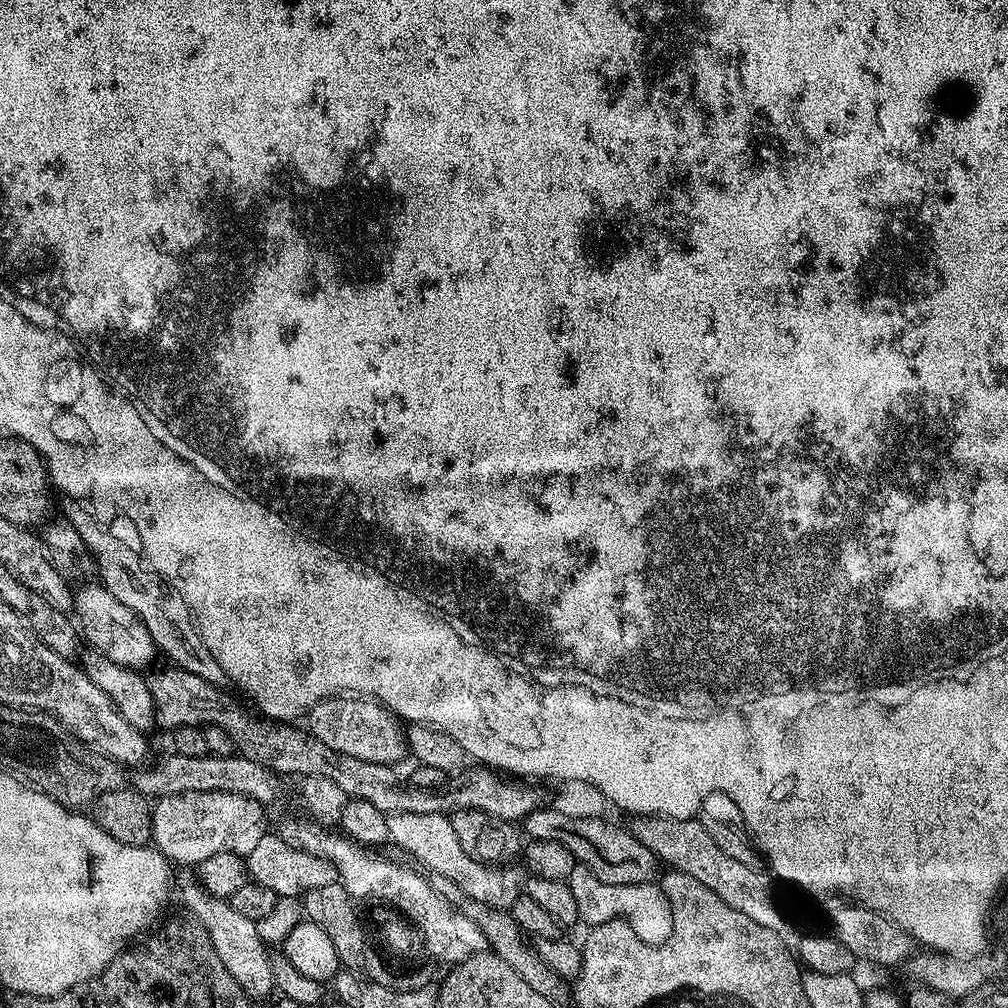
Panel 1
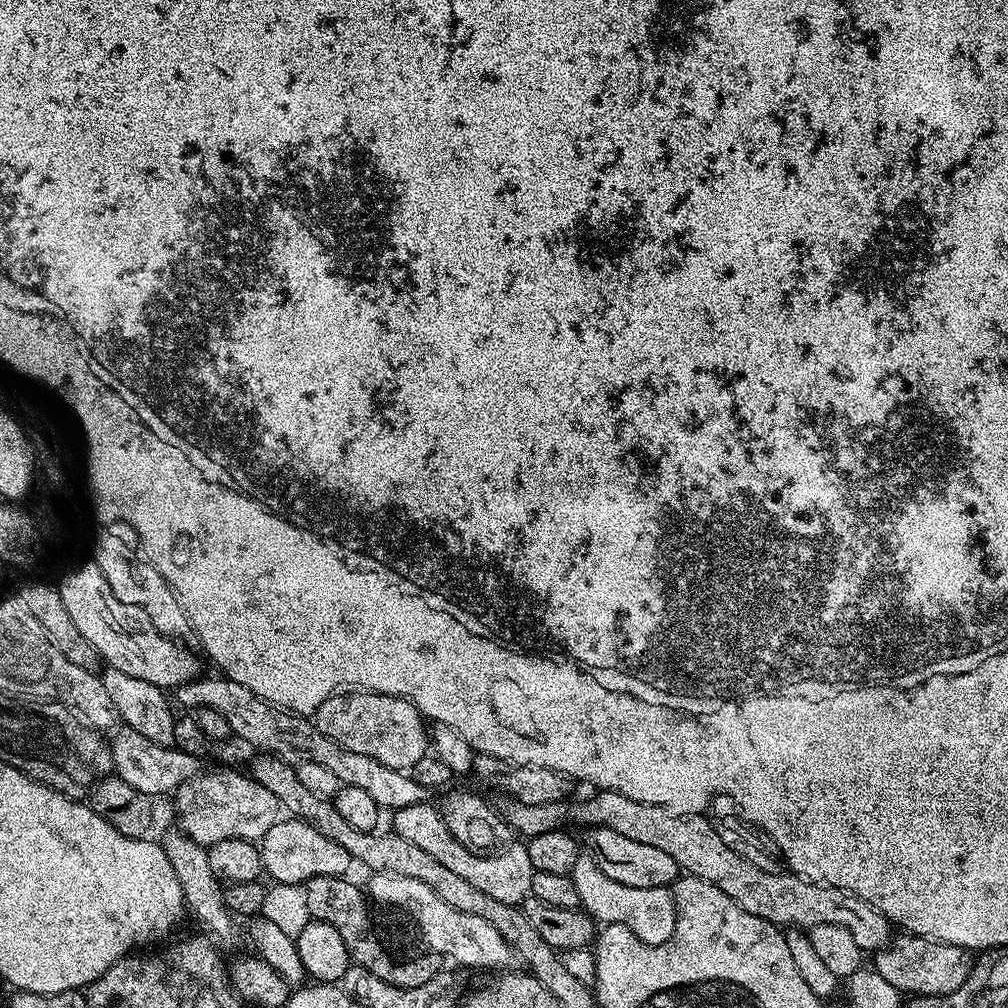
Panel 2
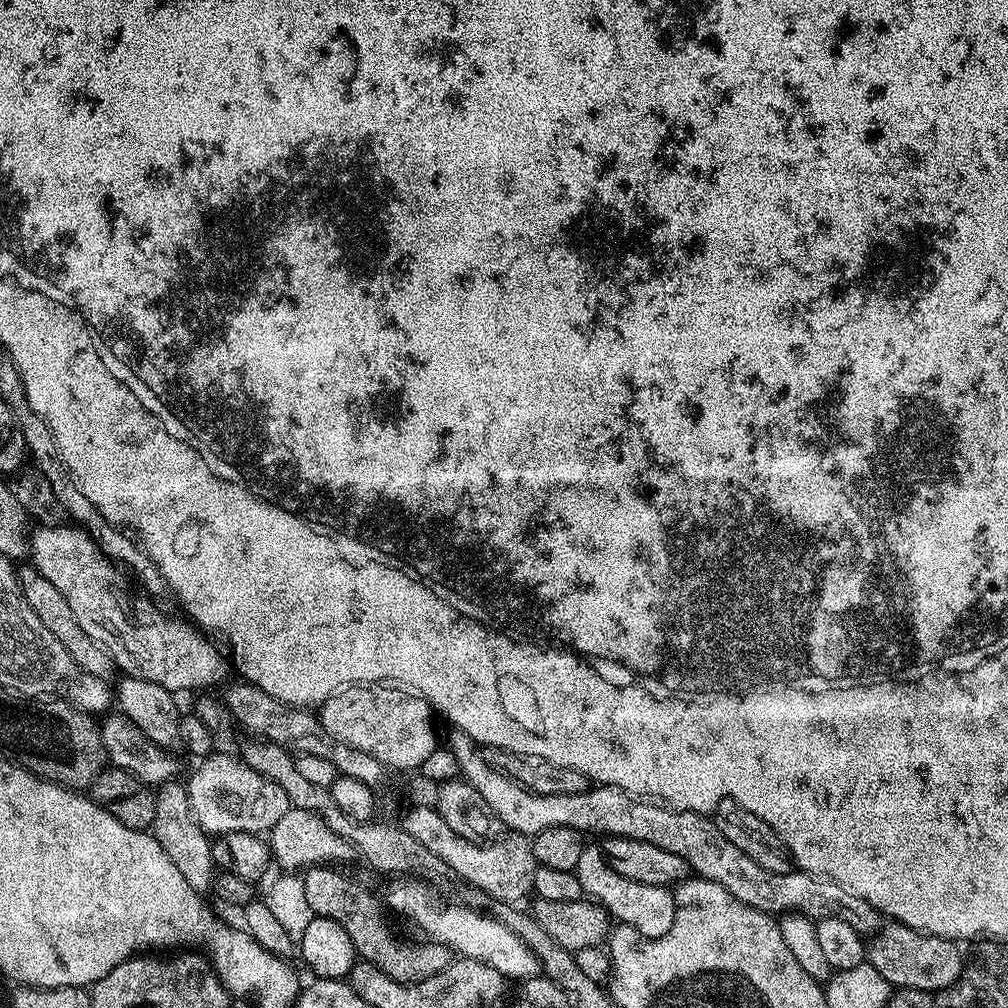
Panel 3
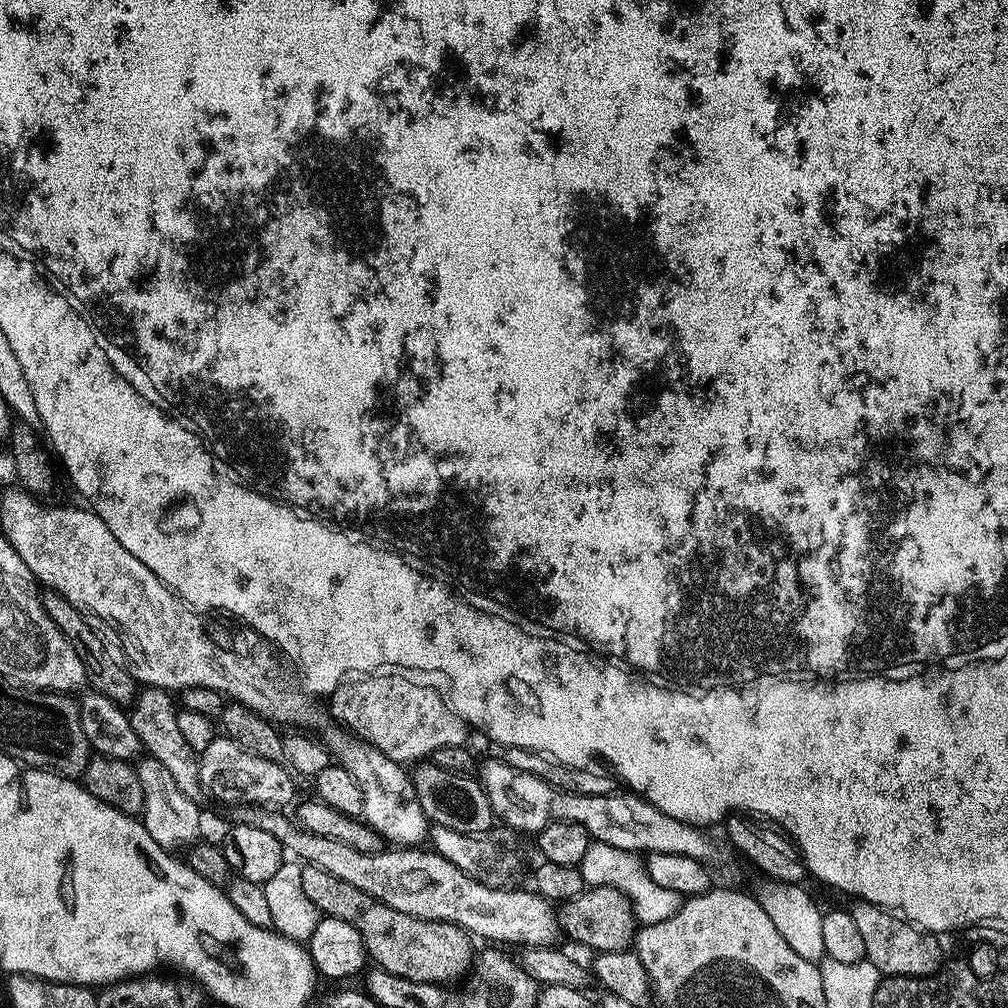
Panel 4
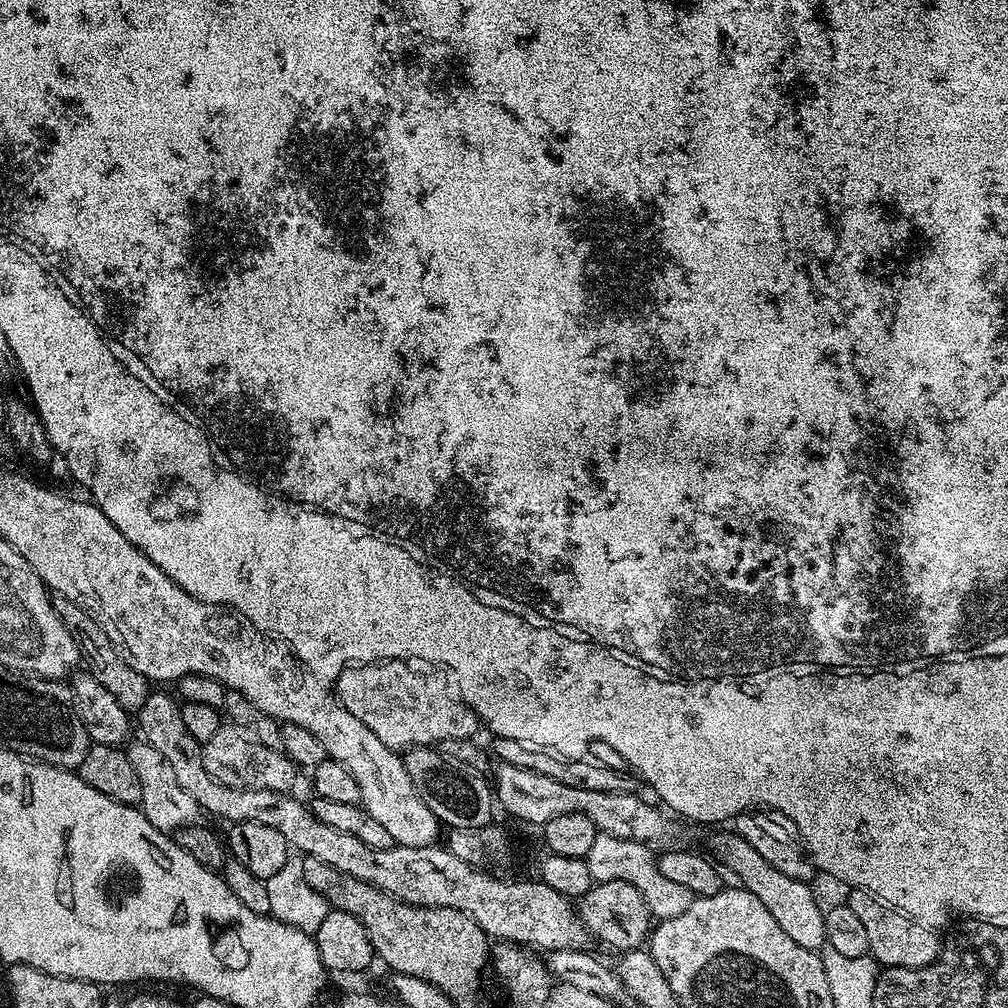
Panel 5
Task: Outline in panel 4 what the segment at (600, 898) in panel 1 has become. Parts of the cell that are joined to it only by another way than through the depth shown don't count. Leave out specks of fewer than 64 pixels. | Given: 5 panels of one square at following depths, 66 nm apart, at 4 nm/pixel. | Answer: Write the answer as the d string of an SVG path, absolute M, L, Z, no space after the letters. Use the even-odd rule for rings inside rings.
M592 840L578 867L587 887L613 887L614 890L621 891L632 904L635 919L641 925L666 922L666 918L673 916L682 903L682 898L677 892L666 890L666 886L658 886L658 882L654 882L654 878L650 878L639 855L626 850L618 850L606 842Z

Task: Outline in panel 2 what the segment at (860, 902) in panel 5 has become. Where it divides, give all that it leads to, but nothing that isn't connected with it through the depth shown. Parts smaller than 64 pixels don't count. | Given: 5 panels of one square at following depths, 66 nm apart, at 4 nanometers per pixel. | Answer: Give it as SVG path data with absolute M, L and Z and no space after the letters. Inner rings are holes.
M896 934L875 953L874 970L901 994L945 996L957 992L962 982L966 982L970 960L964 956L967 956L965 949L953 944L941 944L938 940L927 940L911 934Z

